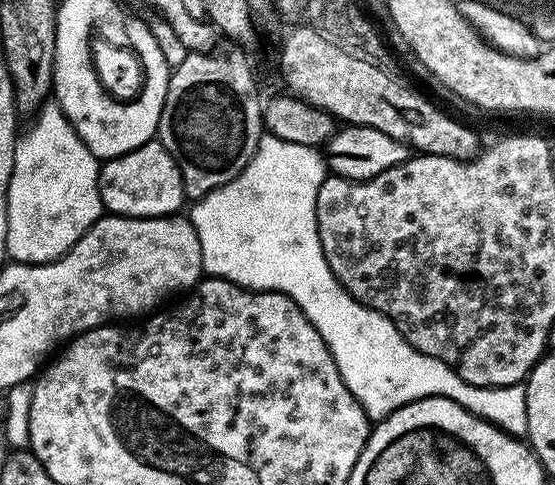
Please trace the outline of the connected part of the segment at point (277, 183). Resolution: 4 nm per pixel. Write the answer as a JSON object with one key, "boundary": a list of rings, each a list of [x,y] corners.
{"boundary":[[[263,133],[262,139],[258,141],[256,152],[252,156],[252,160],[244,168],[244,172],[240,172],[240,176],[236,176],[228,184],[224,184],[212,192],[208,192],[203,198],[197,199],[193,203],[194,211],[189,211],[188,217],[194,223],[194,231],[200,240],[203,271],[215,278],[223,278],[229,282],[234,282],[237,286],[245,286],[247,290],[275,290],[278,294],[287,294],[302,309],[306,319],[316,328],[316,332],[320,332],[324,344],[328,344],[328,348],[332,352],[332,360],[336,360],[336,368],[340,372],[340,376],[344,380],[348,392],[352,392],[352,396],[356,396],[356,400],[362,405],[364,412],[372,420],[386,418],[393,410],[398,410],[400,407],[406,406],[408,403],[415,402],[421,398],[439,397],[447,398],[456,404],[460,404],[468,412],[475,414],[476,417],[483,418],[484,421],[491,422],[494,426],[499,426],[506,434],[513,434],[519,440],[525,439],[526,433],[528,432],[528,400],[526,399],[525,385],[473,386],[472,384],[468,384],[451,366],[444,364],[440,360],[436,360],[432,356],[422,354],[412,343],[407,342],[405,333],[399,327],[398,330],[394,327],[396,325],[395,319],[385,318],[383,314],[376,312],[370,306],[362,305],[361,302],[355,300],[354,295],[342,287],[340,280],[332,272],[332,268],[324,256],[324,248],[320,244],[320,232],[318,231],[318,221],[316,220],[316,196],[320,192],[320,184],[326,177],[328,177],[327,163],[324,161],[323,155],[315,147],[305,146],[304,144],[288,144],[288,140],[280,140],[274,134]]]}

